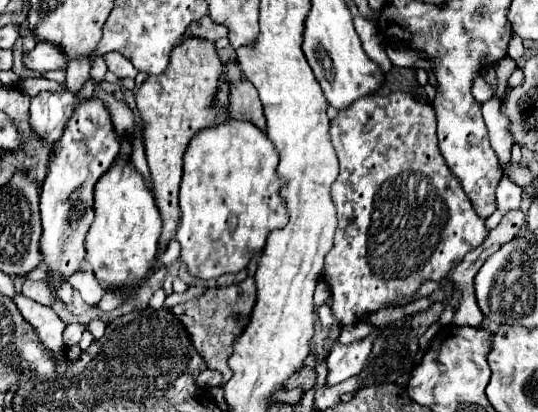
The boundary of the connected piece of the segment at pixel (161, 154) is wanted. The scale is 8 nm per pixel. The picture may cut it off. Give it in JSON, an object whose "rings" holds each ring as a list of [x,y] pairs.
{"rings":[[[185,39],[185,43],[173,47],[167,71],[163,75],[147,77],[147,81],[135,93],[143,119],[143,143],[153,181],[153,195],[163,219],[157,255],[163,255],[179,225],[179,181],[183,169],[183,153],[195,133],[215,123],[217,111],[213,107],[221,85],[221,75],[223,65],[217,57],[215,45],[201,43],[201,39]]]}

